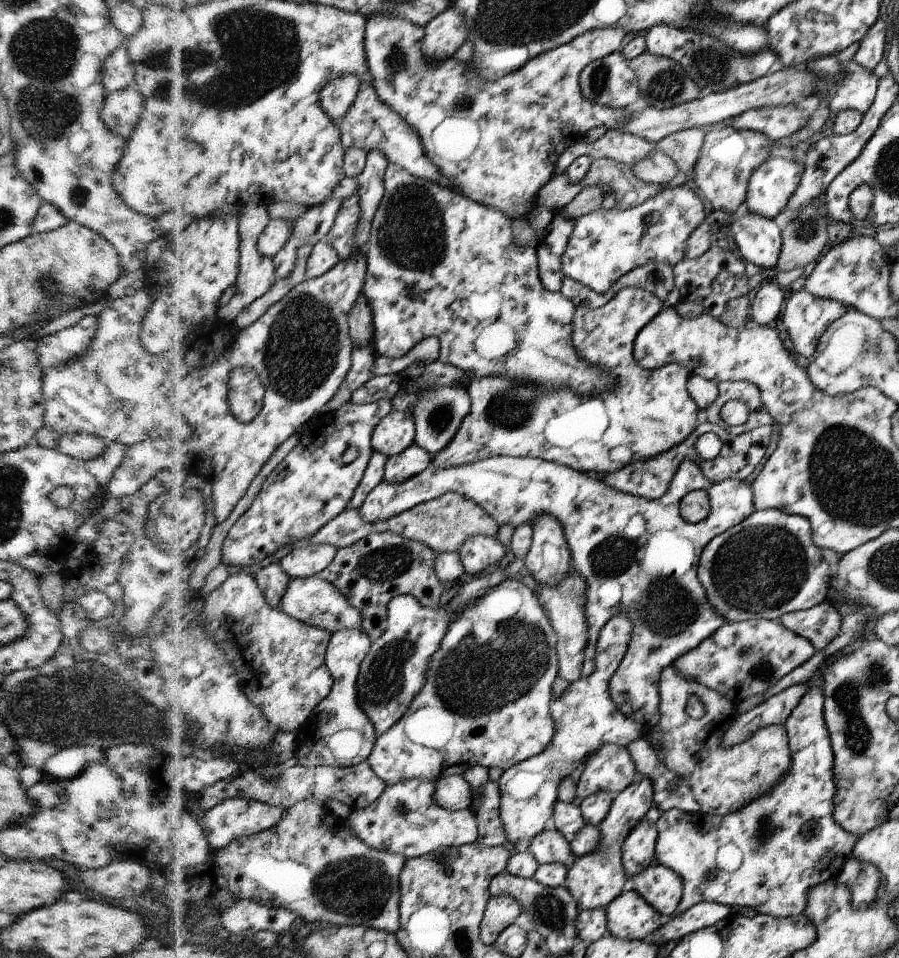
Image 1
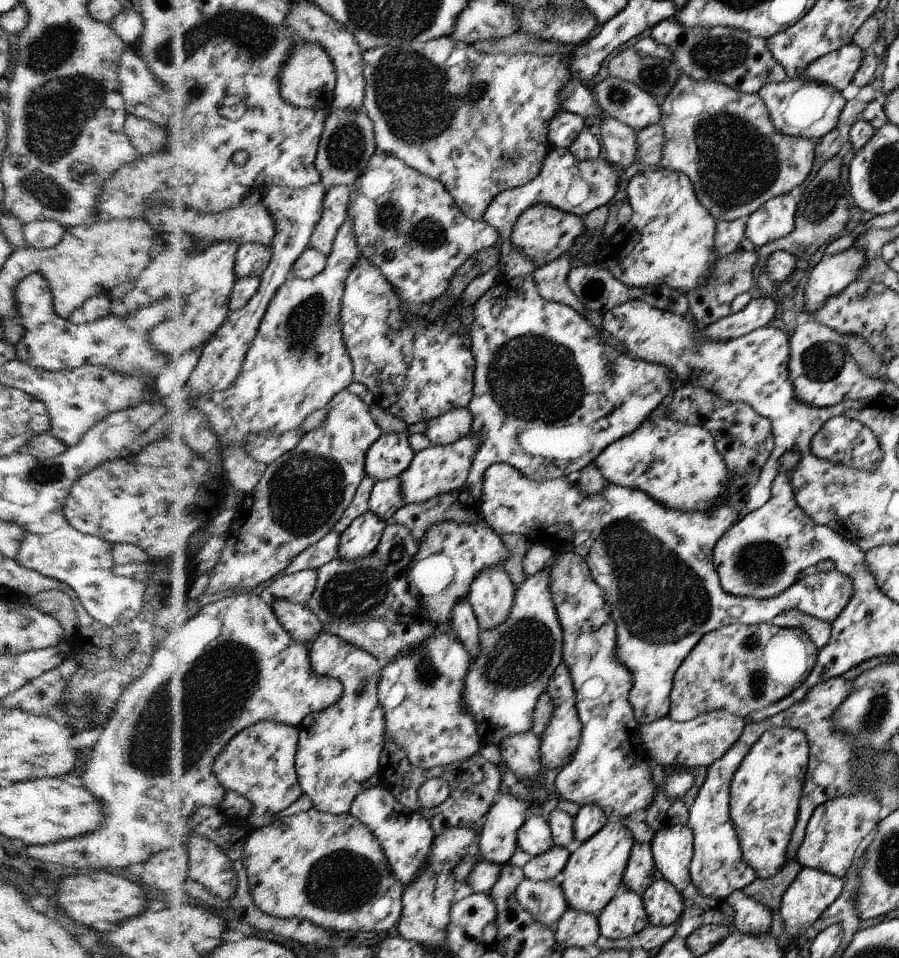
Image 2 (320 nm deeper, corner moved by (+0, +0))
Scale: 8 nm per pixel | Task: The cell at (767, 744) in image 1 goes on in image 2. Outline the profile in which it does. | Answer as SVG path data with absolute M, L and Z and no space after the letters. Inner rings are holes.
M790 727L771 728L763 732L752 745L751 752L734 774L734 780L731 782L730 822L734 824L738 835L738 845L742 849L744 862L756 871L760 879L774 877L784 864L787 864L787 846L798 822L799 802L809 760L809 742L802 731Z

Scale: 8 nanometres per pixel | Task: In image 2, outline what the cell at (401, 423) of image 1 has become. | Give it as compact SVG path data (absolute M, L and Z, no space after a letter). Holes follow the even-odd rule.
M384 434L368 455L368 474L377 482L400 478L411 468L416 455L408 434Z

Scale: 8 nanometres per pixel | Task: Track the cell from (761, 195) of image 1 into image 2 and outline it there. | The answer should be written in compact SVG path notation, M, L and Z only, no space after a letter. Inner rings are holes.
M790 193L774 197L747 219L746 237L756 246L764 246L795 229L795 222L798 219L796 200Z

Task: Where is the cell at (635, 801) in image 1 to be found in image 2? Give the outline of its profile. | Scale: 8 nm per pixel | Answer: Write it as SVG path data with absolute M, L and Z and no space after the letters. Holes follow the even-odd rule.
M609 820L594 837L589 838L570 853L566 866L559 875L560 886L565 894L568 908L599 915L616 896L616 890L622 888L620 884L623 883L623 874L627 870L627 862L636 842L621 820Z

